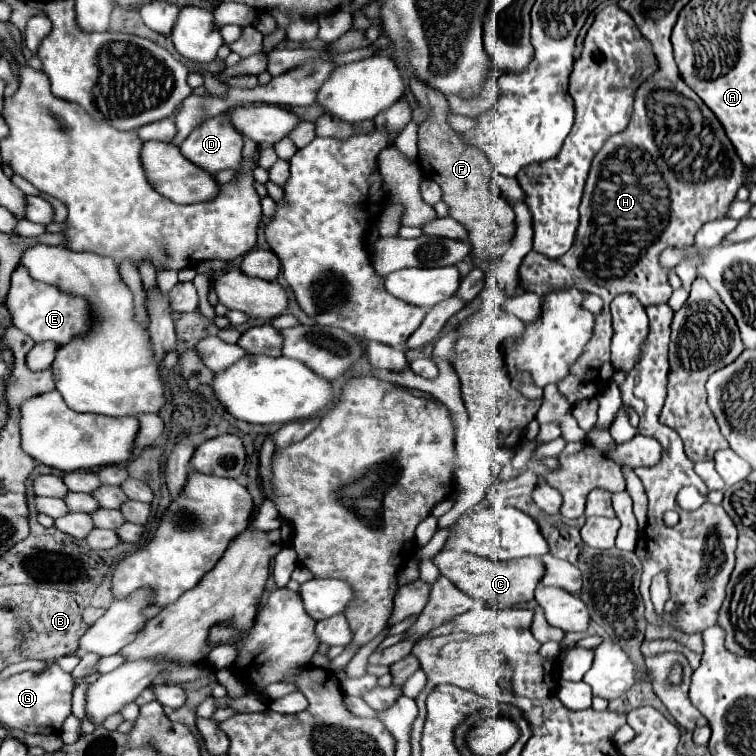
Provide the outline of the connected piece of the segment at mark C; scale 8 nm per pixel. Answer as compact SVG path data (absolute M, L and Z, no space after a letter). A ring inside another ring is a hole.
M441 550L433 558L435 564L439 566L439 572L447 576L461 592L469 594L471 598L485 600L489 606L495 606L495 608L509 608L515 604L531 602L535 588L541 586L541 580L545 576L545 564L541 558L493 562L489 558L449 558L449 556L469 556L469 552Z

